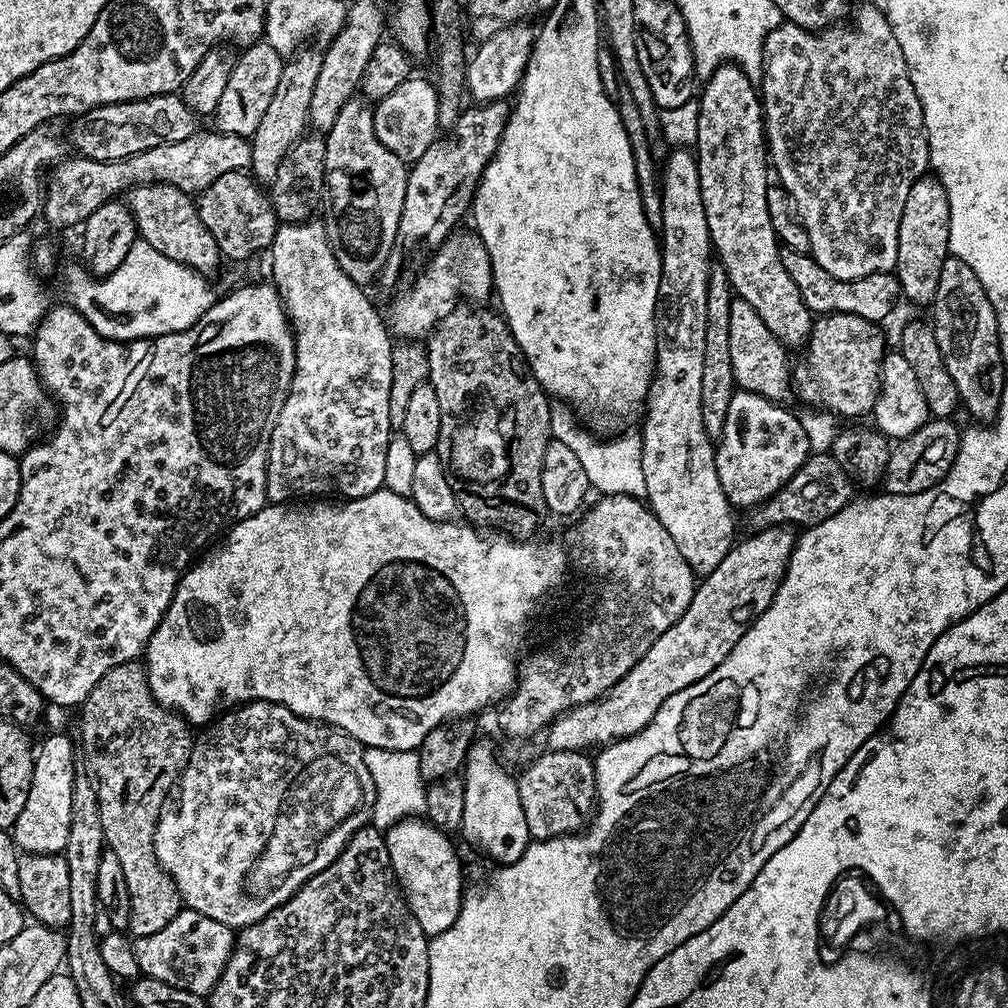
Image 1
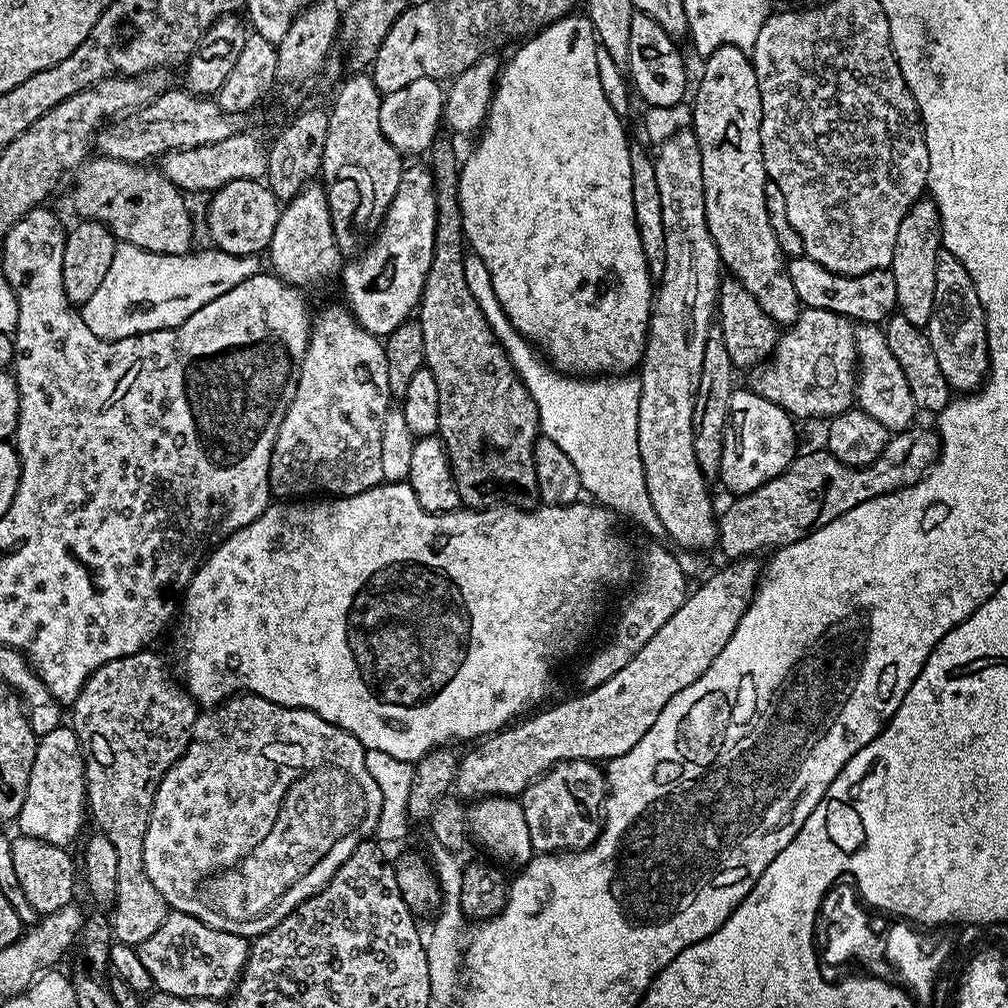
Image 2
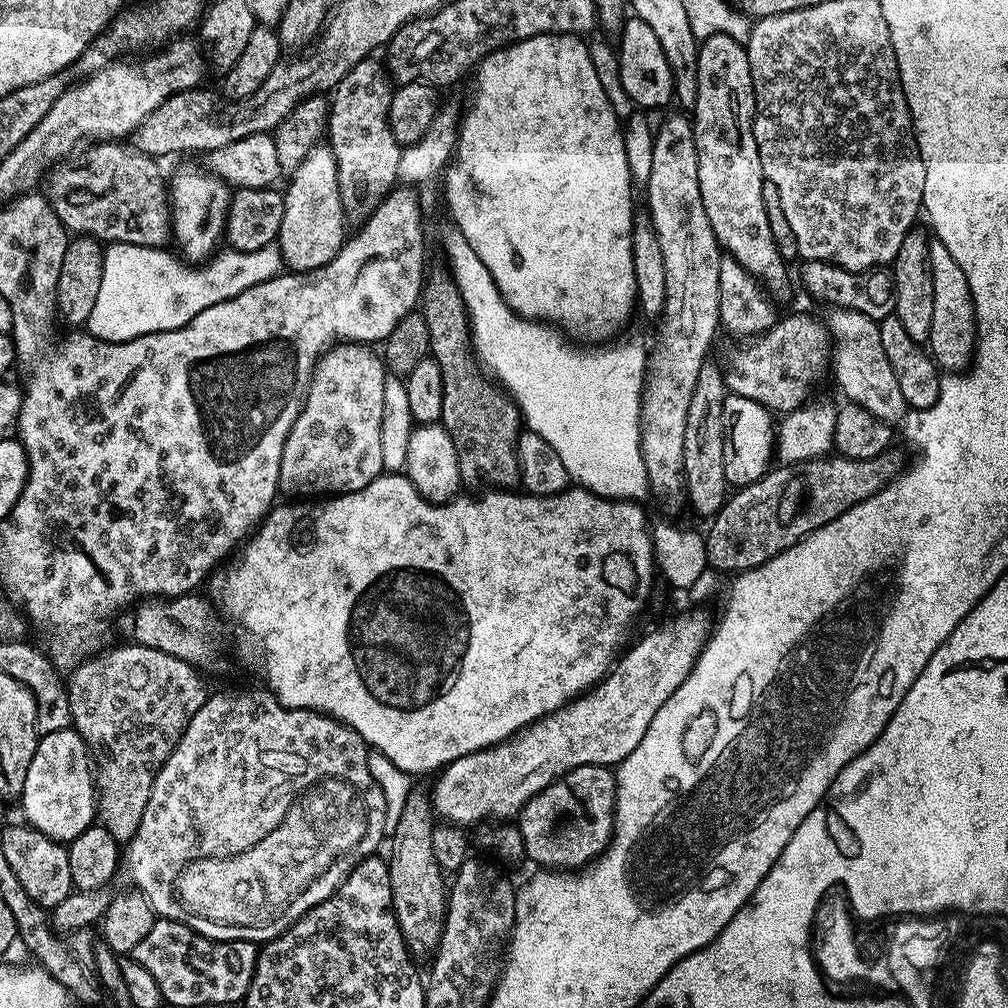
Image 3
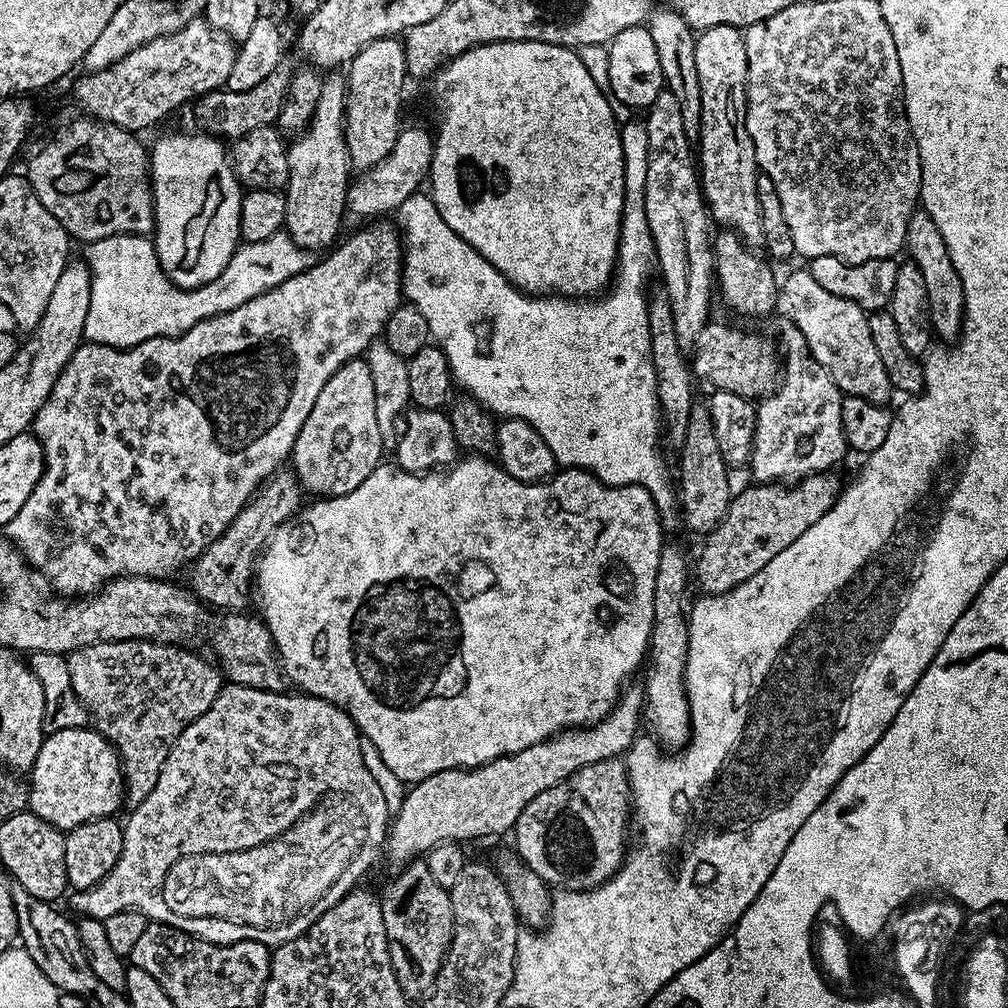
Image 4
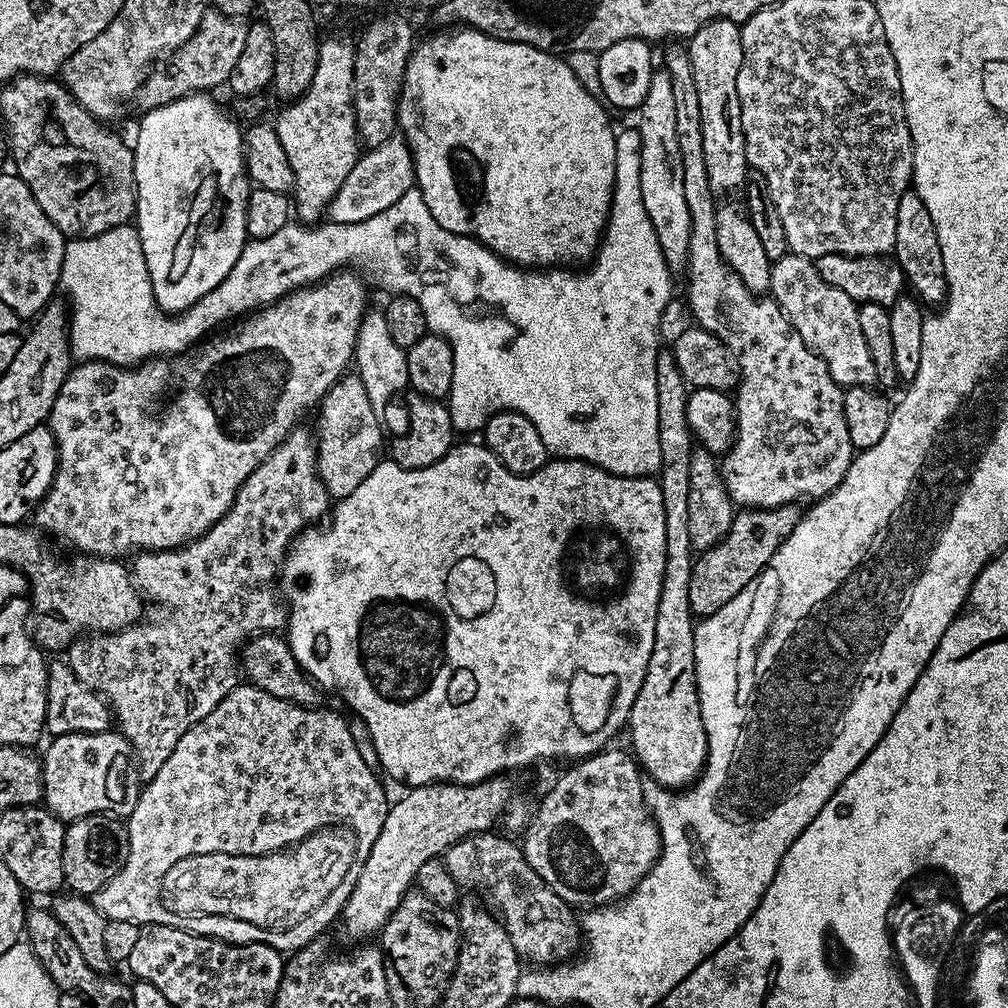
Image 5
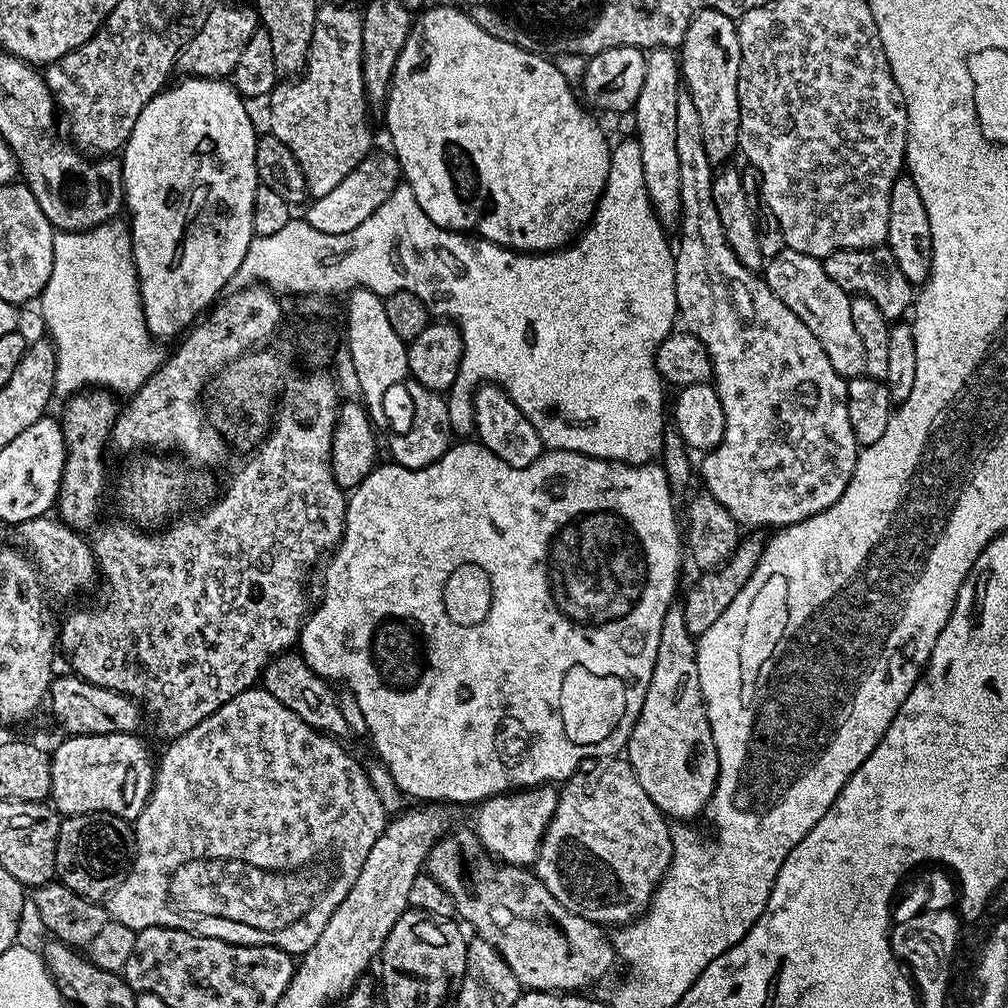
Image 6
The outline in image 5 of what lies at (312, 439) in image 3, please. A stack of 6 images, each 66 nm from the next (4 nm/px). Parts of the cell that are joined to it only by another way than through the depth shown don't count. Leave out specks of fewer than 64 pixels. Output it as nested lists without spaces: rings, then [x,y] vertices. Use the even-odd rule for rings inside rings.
[[[345,374],[337,380],[320,401],[319,412],[320,421],[314,427],[316,469],[329,497],[343,498],[354,494],[382,459],[380,447],[384,444],[384,432],[380,429],[381,417],[374,406],[370,406],[370,394],[366,394],[366,386],[355,374]]]

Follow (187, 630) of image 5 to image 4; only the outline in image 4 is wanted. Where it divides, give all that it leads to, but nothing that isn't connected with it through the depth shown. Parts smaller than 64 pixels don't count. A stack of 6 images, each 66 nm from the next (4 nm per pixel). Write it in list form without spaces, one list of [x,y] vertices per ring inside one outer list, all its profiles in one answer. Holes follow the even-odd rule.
[[[280,470],[275,476],[268,477],[260,485],[259,492],[240,511],[238,518],[191,564],[193,588],[191,591],[196,599],[216,610],[243,609],[240,607],[250,600],[254,573],[260,553],[264,551],[264,545],[268,543],[275,528],[285,524],[290,517],[300,511],[302,507],[300,496],[302,497],[300,483],[291,471]],[[115,640],[87,644],[84,648],[76,648],[67,653],[66,659],[74,694],[78,694],[83,702],[95,731],[116,749],[120,757],[127,803],[130,802],[132,806],[140,804],[146,794],[154,790],[158,774],[182,730],[206,714],[214,698],[218,698],[222,687],[219,667],[211,659],[208,661],[195,656],[192,650],[185,650],[175,644],[160,644],[156,640]]]

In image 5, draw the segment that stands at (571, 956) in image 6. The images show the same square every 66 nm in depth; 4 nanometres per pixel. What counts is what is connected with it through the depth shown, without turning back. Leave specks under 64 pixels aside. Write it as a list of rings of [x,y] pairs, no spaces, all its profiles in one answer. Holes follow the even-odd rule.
[[[489,830],[479,832],[476,836],[463,836],[457,844],[451,844],[442,857],[450,874],[460,886],[472,884],[476,879],[480,879],[485,894],[492,899],[491,907],[500,908],[499,919],[502,921],[503,928],[508,931],[510,941],[521,961],[533,960],[536,963],[533,965],[536,966],[552,966],[571,957],[576,939],[579,941],[582,936],[582,928],[578,923],[577,915],[570,905],[562,898],[558,898],[558,894],[554,894],[554,890],[550,890],[550,886],[546,886],[543,878],[529,866],[524,857],[524,849],[519,843],[514,844],[502,836],[495,836],[494,833],[495,831]]]

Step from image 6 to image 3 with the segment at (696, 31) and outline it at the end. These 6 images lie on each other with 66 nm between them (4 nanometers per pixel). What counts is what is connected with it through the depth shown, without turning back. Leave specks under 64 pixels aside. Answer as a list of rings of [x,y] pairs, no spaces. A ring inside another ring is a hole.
[[[716,34],[704,40],[696,53],[698,62],[698,94],[692,120],[692,133],[698,150],[698,186],[702,190],[702,206],[706,206],[706,218],[710,218],[710,230],[727,255],[734,257],[754,279],[760,281],[765,291],[773,297],[788,292],[789,265],[778,254],[774,234],[770,234],[770,222],[766,218],[766,206],[762,202],[764,171],[758,154],[758,142],[754,142],[752,123],[756,117],[756,95],[752,85],[752,71],[748,61],[748,49],[743,43],[726,34]]]

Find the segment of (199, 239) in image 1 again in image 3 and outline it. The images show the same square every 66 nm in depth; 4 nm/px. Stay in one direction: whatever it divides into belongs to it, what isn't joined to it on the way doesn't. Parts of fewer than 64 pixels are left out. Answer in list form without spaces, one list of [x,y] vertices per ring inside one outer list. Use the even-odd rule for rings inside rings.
[[[92,142],[47,173],[46,195],[52,203],[54,214],[58,214],[60,223],[69,233],[92,236],[101,242],[163,249],[167,245],[164,243],[169,243],[172,234],[170,188],[166,176],[160,173],[156,164],[159,163],[153,157],[142,154],[131,143]]]

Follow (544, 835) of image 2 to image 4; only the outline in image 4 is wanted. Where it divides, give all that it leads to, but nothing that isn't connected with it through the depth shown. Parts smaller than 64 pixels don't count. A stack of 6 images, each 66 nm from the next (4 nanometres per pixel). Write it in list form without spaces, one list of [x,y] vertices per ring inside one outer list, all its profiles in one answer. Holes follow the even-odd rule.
[[[623,759],[582,766],[582,770],[570,774],[558,786],[542,790],[518,814],[514,851],[525,866],[553,889],[588,892],[607,882],[624,862],[630,840],[631,803],[628,765]]]

